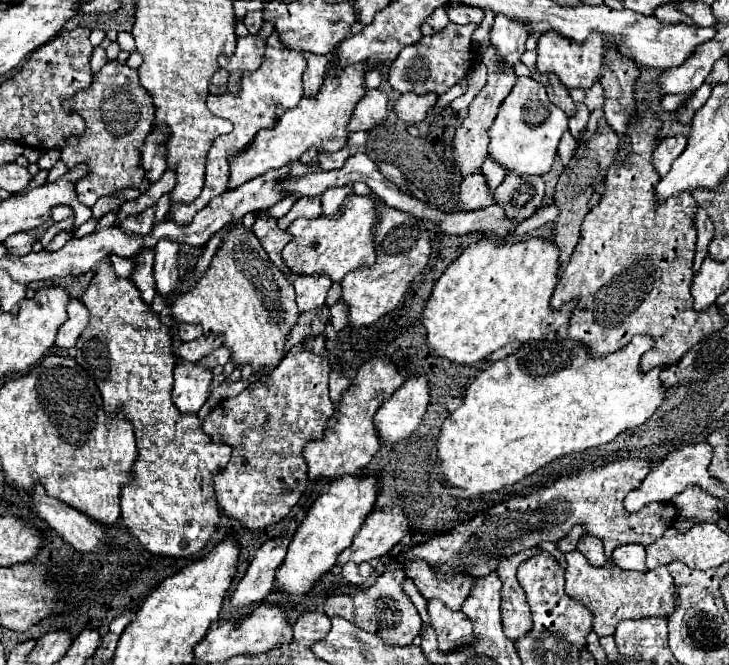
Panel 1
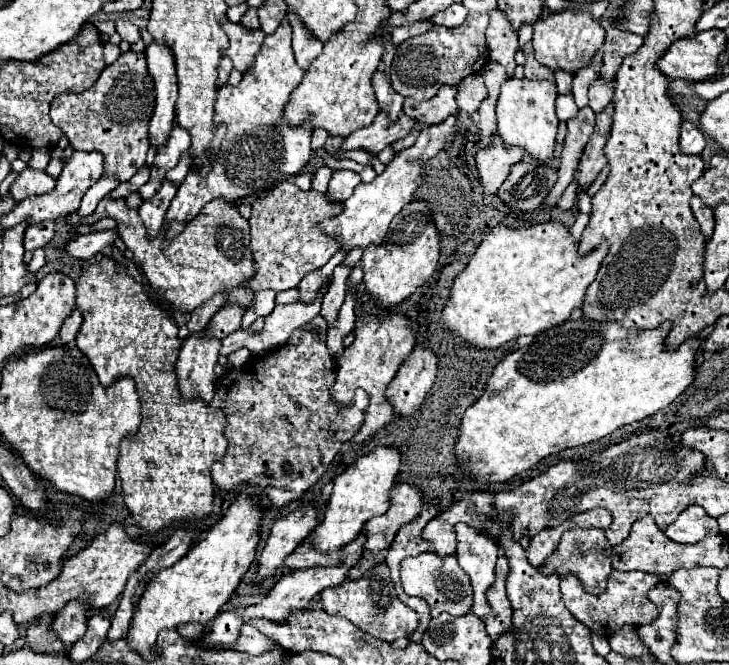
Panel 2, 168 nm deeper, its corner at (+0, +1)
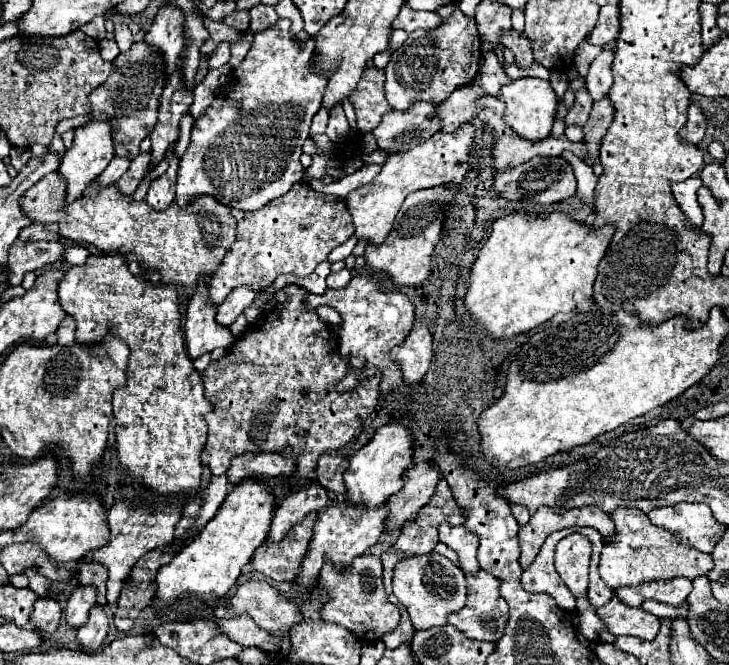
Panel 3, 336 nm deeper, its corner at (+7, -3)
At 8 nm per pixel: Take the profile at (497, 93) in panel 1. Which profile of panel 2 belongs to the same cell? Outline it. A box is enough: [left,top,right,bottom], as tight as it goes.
[487,10,519,76]

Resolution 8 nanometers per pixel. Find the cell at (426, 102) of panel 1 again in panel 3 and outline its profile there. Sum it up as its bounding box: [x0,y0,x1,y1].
[438,80,486,132]

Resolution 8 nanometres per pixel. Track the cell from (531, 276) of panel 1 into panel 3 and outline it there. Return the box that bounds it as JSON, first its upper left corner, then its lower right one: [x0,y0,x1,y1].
[466,212,616,338]

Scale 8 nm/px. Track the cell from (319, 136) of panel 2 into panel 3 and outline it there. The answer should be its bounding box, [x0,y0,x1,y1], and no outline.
[312,106,328,134]

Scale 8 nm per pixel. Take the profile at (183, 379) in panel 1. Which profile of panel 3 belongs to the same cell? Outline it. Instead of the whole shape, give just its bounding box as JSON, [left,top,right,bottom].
[184,278,234,360]

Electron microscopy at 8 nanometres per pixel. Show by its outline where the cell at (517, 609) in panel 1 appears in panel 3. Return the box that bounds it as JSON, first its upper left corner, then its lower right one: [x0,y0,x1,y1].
[448,570,508,642]

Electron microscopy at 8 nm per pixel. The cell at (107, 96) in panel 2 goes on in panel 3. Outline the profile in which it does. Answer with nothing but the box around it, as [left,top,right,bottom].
[90,42,166,158]

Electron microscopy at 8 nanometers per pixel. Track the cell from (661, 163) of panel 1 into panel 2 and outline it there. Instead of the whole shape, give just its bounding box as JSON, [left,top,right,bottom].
[679,122,705,154]

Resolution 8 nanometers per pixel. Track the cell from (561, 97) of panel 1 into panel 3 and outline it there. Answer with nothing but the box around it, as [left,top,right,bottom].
[500,30,532,68]

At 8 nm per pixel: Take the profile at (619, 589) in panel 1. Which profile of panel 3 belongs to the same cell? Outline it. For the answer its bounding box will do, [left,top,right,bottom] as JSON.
[598,596,660,640]

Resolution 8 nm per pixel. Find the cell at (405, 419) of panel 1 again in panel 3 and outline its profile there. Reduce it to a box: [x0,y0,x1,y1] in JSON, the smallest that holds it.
[392,324,432,384]

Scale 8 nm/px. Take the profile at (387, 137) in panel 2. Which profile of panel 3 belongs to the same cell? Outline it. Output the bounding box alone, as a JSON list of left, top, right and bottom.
[374,100,440,152]

